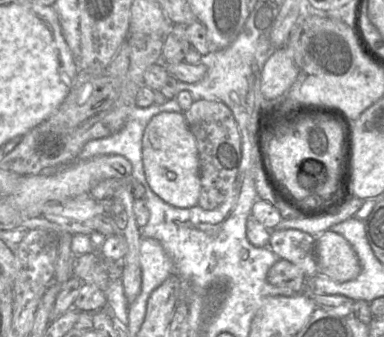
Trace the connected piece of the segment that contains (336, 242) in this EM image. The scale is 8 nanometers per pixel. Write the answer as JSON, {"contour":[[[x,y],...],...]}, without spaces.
{"contour":[[[327,230],[316,236],[319,274],[337,282],[356,279],[361,265],[351,244],[340,234]]]}

